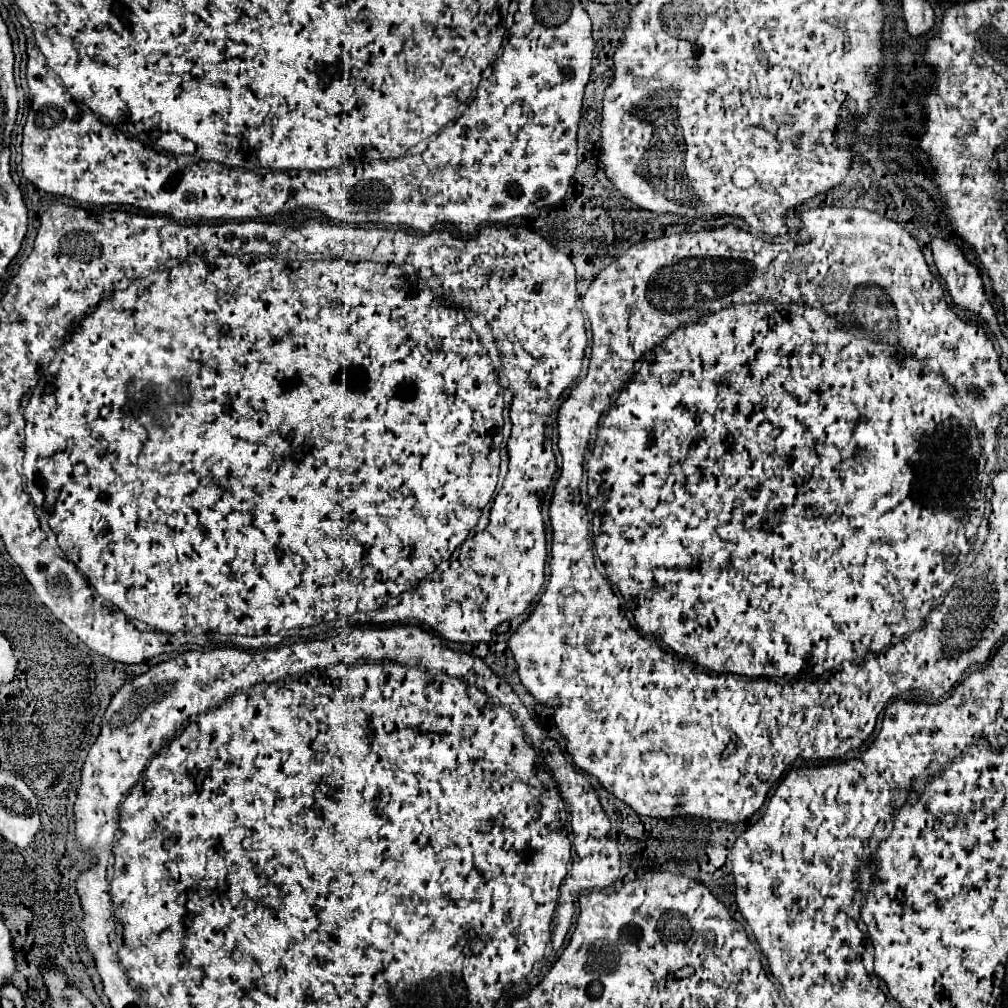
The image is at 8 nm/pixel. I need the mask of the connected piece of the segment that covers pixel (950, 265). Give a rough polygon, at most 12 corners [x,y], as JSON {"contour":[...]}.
{"contour":[[931,240],[935,264],[959,308],[1001,332],[979,268],[953,240]]}

